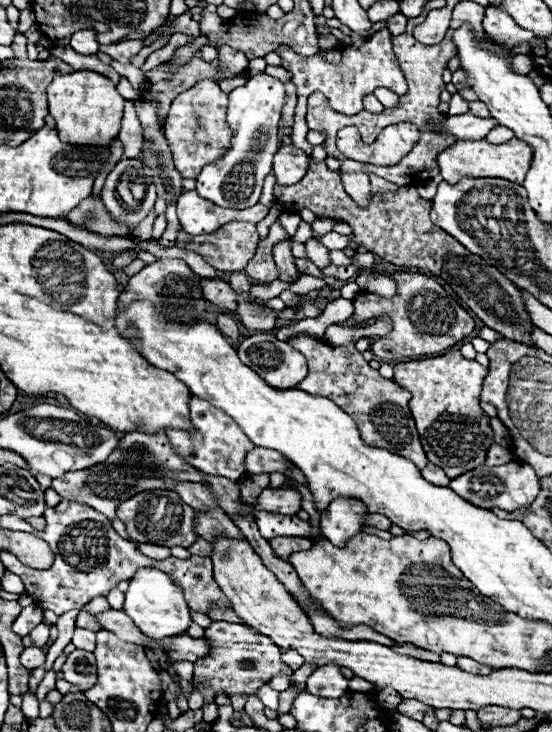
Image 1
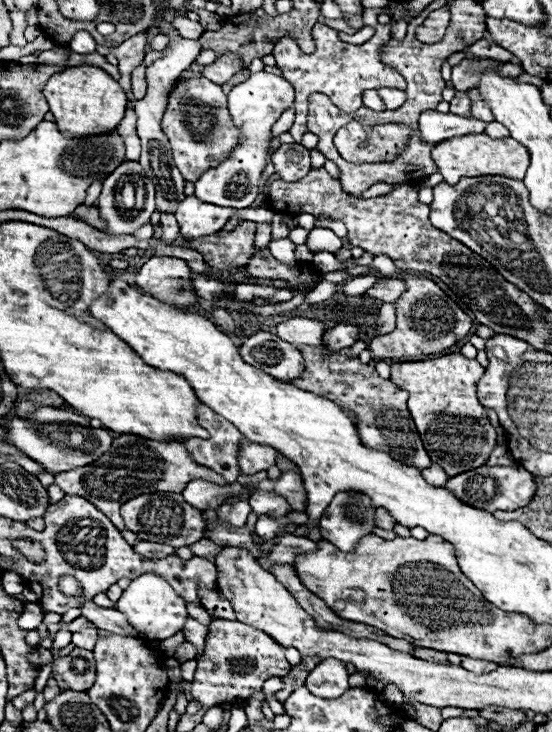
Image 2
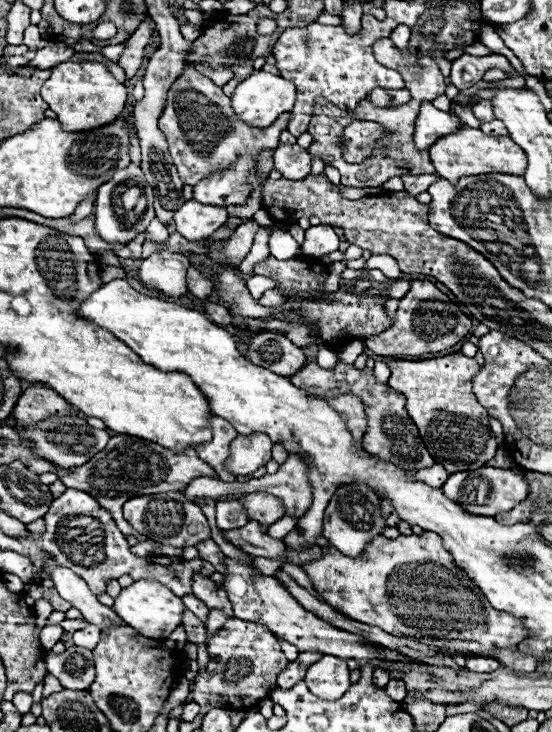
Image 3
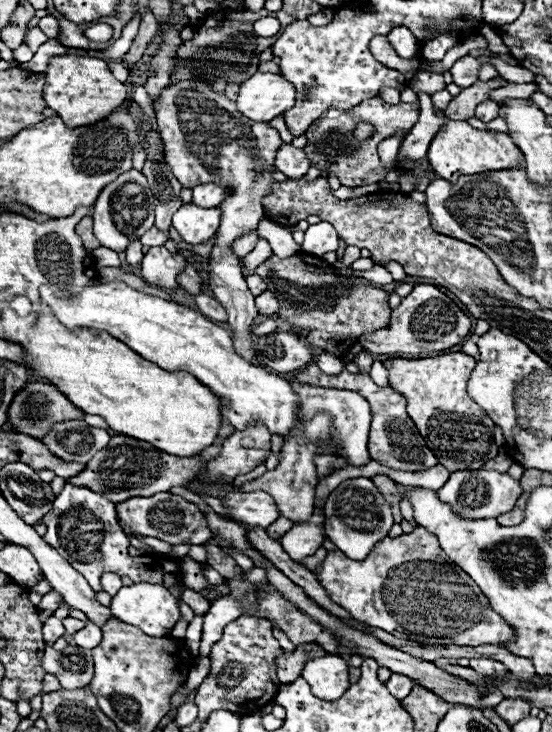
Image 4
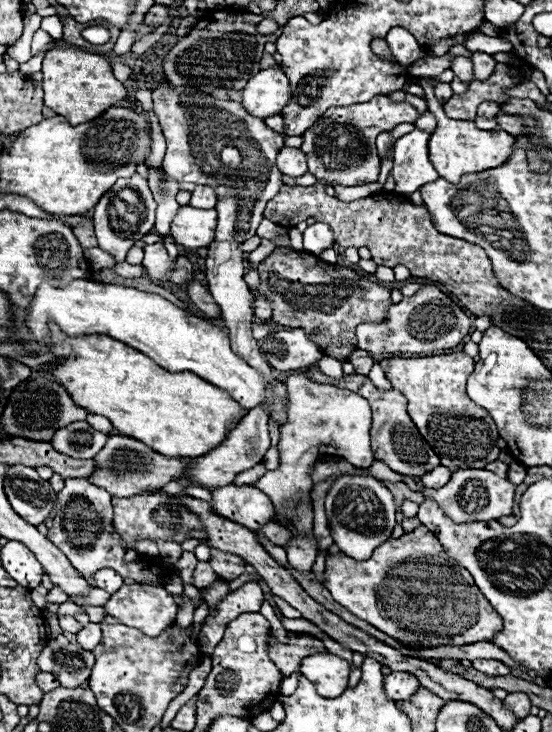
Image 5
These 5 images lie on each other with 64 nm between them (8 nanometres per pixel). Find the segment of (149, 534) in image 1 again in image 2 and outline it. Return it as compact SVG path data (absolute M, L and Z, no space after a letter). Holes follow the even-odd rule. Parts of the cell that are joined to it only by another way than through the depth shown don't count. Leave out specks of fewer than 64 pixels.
M150 492L136 496L128 500L120 512L128 530L132 530L140 540L150 540L180 548L180 546L190 546L206 536L206 520L202 512L186 504L182 494L176 492Z

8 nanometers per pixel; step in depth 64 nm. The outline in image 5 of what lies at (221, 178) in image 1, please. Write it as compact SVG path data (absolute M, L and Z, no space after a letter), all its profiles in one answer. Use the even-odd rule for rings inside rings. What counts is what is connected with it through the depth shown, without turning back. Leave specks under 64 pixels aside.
M282 66L260 70L242 90L242 106L252 116L274 116L280 114L282 108L290 100L290 84ZM198 186L198 188L192 192L190 206L192 206L192 208L202 208L202 210L214 208L214 206L216 206L216 192L214 192L212 188Z

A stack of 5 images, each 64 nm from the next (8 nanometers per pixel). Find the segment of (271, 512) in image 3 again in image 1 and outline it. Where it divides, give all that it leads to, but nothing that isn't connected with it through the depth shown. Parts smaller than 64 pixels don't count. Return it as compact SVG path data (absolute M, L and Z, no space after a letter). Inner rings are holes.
M266 488L254 502L254 510L266 510L276 514L296 514L300 510L300 492L296 490L280 490L280 488Z

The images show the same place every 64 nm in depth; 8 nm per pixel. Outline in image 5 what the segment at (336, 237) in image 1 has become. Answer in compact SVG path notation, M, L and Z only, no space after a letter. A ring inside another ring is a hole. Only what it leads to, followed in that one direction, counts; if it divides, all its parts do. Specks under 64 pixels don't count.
M312 224L304 230L304 250L310 254L320 254L326 248L332 248L334 240L332 240L332 230L326 224Z

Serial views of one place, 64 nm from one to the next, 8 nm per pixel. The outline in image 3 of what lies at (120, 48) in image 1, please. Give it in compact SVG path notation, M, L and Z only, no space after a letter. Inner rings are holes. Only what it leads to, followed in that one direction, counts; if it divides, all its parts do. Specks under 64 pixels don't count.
M146 16L144 22L136 28L136 32L126 40L126 50L124 50L124 54L120 56L118 64L124 68L128 80L130 80L130 78L136 74L136 70L140 68L140 62L142 62L142 58L144 58L144 48L146 48L146 44L150 42L152 32L154 32L154 30L152 30L152 18Z

